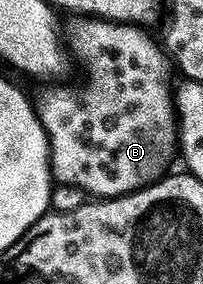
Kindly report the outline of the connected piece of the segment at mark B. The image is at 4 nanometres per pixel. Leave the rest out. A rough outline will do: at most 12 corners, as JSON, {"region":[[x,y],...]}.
{"region":[[72,16],[84,87],[34,98],[53,179],[132,194],[178,146],[147,29]]}

